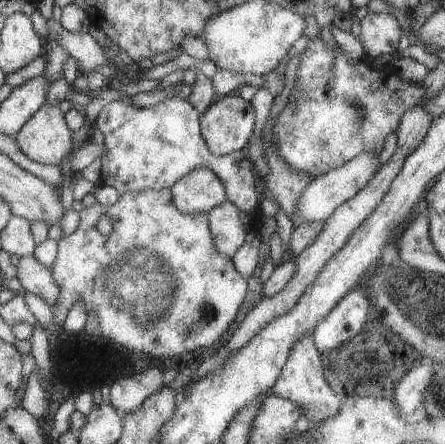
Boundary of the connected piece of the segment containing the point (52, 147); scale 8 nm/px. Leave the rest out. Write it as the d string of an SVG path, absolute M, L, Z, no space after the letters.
M44 104L16 136L17 143L30 159L62 166L75 149L75 131L60 105Z

